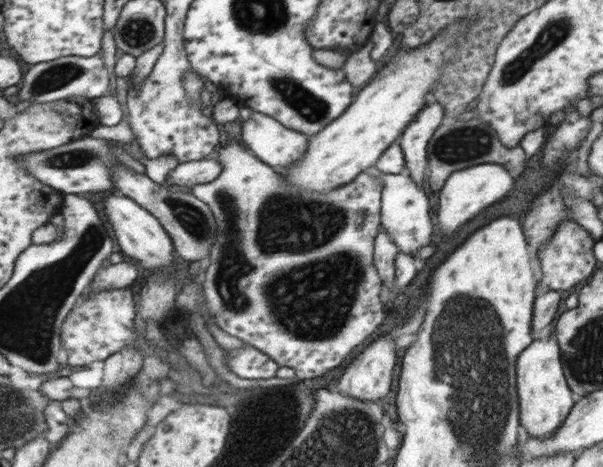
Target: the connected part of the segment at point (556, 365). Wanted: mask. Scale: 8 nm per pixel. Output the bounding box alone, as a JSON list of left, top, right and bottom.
[516,340,577,439]

